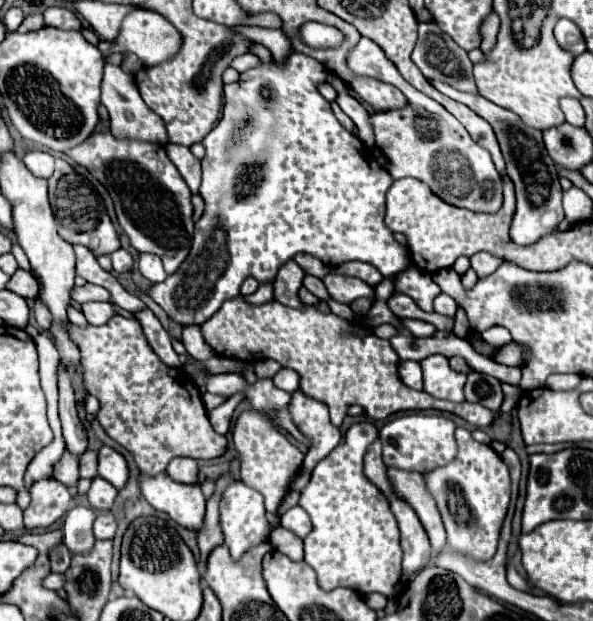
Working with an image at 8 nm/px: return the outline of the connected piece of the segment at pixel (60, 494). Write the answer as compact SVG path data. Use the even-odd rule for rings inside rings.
M55 478L37 480L31 490L31 504L25 510L25 528L49 528L55 524L67 510L71 502L71 494L65 484Z

